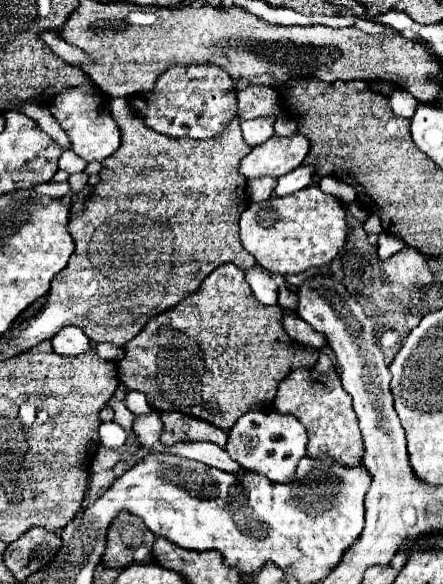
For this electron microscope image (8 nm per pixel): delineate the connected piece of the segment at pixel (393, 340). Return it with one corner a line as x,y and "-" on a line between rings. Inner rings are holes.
379,327
379,329
381,329
381,347
391,349
391,347
395,347
395,345
401,341
401,335
399,335
397,331
393,331
393,329
383,329
383,327

